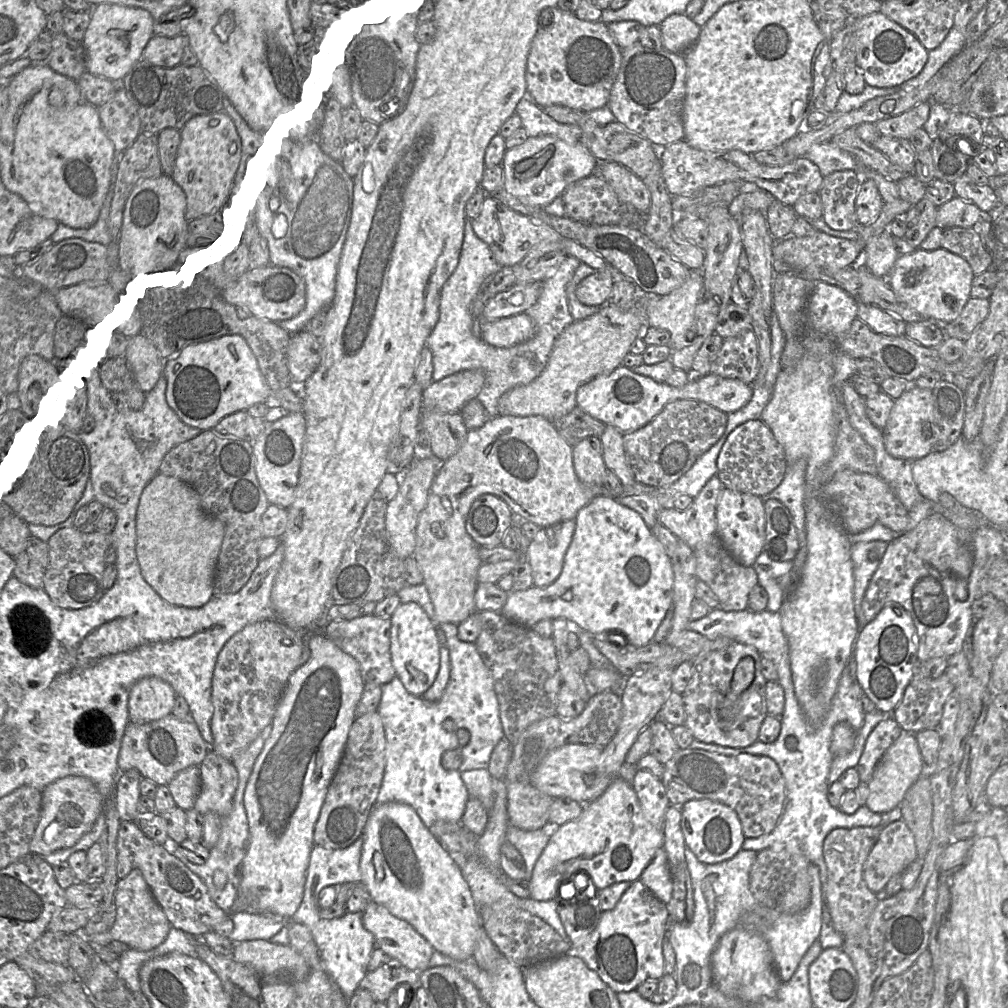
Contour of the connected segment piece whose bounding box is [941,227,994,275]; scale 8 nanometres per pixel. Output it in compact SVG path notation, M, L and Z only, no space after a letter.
M977 227L943 230L941 248L964 258L974 275L982 274L994 266L994 255L983 244Z

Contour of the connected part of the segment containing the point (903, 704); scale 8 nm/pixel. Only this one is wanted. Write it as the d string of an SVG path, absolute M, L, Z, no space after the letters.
M920 665L892 713L902 730L914 735L922 730L937 730L944 705L954 692L945 673L930 679L920 672Z

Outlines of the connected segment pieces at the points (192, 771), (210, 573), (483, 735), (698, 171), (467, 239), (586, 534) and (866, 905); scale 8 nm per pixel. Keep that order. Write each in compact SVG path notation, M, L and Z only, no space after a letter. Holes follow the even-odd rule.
M189 766L183 769L167 786L176 806L185 811L192 809L200 791L199 766Z
M158 473L143 489L136 514L136 556L143 578L167 603L199 608L214 597L214 574L223 537L224 524L203 510L197 492L186 482Z
M442 623L439 627L446 636L451 666L449 682L442 697L429 702L415 696L395 676L381 686L382 696L377 709L386 735L386 763L376 804L408 804L428 829L438 820L461 822L470 797L461 773L487 769L494 747L505 737L493 677L476 644L461 641L456 624ZM448 718L455 723L453 731L443 727ZM459 729L470 733L470 740L464 746L458 741ZM456 749L460 749L463 762L458 770L447 770L442 766L442 755L445 751Z
M684 139L659 149L659 160L667 190L672 196L689 195L706 187L742 181L748 187L764 190L784 205L793 207L802 195L819 192L824 179L819 168L807 157L798 157L784 166L767 166L740 150L702 151L693 148Z
M466 219L459 263L442 288L439 319L427 339L427 346L433 354L433 381L440 381L461 371L482 370L486 381L477 399L490 418L500 416L501 396L516 386L531 383L541 374L557 337L574 321L569 310L566 287L580 264L579 259L567 256L558 270L543 280L538 301L524 312L535 323L535 334L530 340L509 348L494 347L480 337L479 319L474 321L472 304L485 281L501 266L494 259L488 245L475 234L472 220Z
M596 496L575 517L575 531L564 558L560 576L549 586L532 586L508 594L501 614L507 619L532 628L541 620L564 618L592 635L620 632L628 644L643 647L653 637L673 604L674 573L672 562L662 545L635 510L623 506L611 496Z
M882 826L836 828L824 840L823 855L828 869L824 905L831 915L835 930L844 938L858 934L866 926L880 900L866 885L863 867L881 830Z

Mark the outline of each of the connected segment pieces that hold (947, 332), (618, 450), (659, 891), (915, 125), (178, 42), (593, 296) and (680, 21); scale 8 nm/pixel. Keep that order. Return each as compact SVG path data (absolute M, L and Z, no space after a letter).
M970 297L959 317L945 324L945 327L941 331L946 337L966 341L977 326L987 318L989 308L990 303L988 299Z
M606 425L599 438L603 448L603 458L608 470L614 472L623 486L636 483L634 474L629 466L623 445L624 434L611 425Z
M658 849L651 862L643 870L639 880L666 905L671 900L673 884L665 849Z
M930 101L921 102L898 116L879 120L875 125L881 135L910 139L918 129L924 127L929 118L930 109Z
M185 34L172 38L154 35L145 46L140 60L165 68L173 68L181 64L184 48L188 45L189 40Z
M596 270L578 284L576 296L584 305L603 306L609 303L613 285L614 281L608 270Z
M685 13L672 14L660 25L663 48L672 53L684 54L699 38L701 27Z

